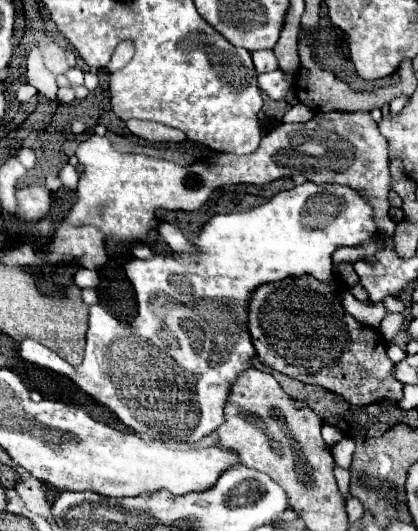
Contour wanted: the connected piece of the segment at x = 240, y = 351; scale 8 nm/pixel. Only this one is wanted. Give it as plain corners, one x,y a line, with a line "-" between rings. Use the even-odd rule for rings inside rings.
304,182
248,212
212,216
202,226
200,234
190,240
194,248
190,252
154,254
146,260
134,258
126,262
124,268
116,258
110,258
106,266
98,270
100,284
96,292
100,306
90,306
86,358
78,368
70,366
56,352
32,338
22,340
20,356
40,368
68,376
86,394
108,406
132,430
152,432
164,442
176,440
194,444
224,422
224,404
232,384
242,372
252,368
256,350
246,320
252,292
262,284
308,274
320,282
333,284
338,293
335,296
341,303
343,290
334,281
332,252
340,246
358,246
374,240
376,234
378,228
372,220
372,208
356,190
340,184
318,186
314,182

